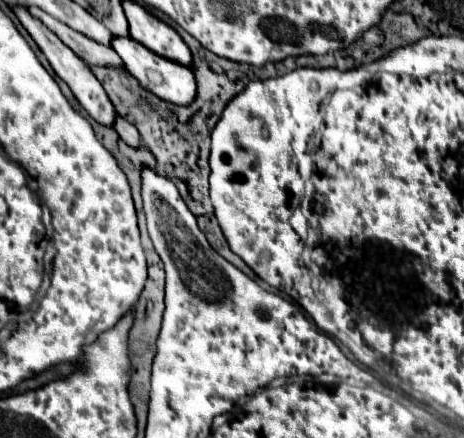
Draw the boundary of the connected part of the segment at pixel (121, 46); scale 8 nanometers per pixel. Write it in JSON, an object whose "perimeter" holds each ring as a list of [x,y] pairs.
{"perimeter":[[[114,36],[112,38],[112,48],[118,52],[118,56],[122,58],[124,66],[128,68],[128,72],[132,72],[136,76],[136,80],[146,88],[150,90],[152,94],[156,94],[158,98],[162,100],[168,100],[172,104],[178,104],[178,106],[186,106],[190,104],[190,100],[194,100],[194,92],[196,92],[196,80],[194,80],[194,74],[188,66],[182,66],[182,64],[176,64],[168,58],[162,58],[158,54],[154,54],[152,50],[148,50],[146,46],[142,46],[140,42],[132,40],[132,38],[122,38],[122,36]]]}

